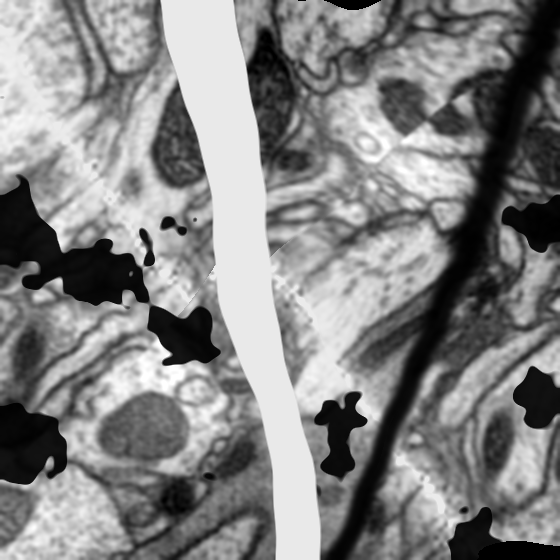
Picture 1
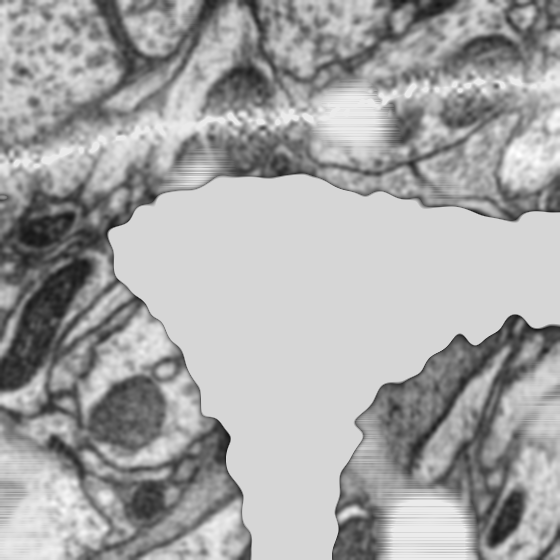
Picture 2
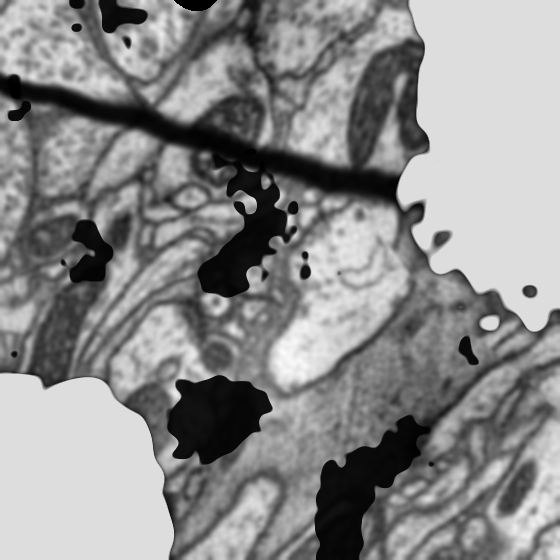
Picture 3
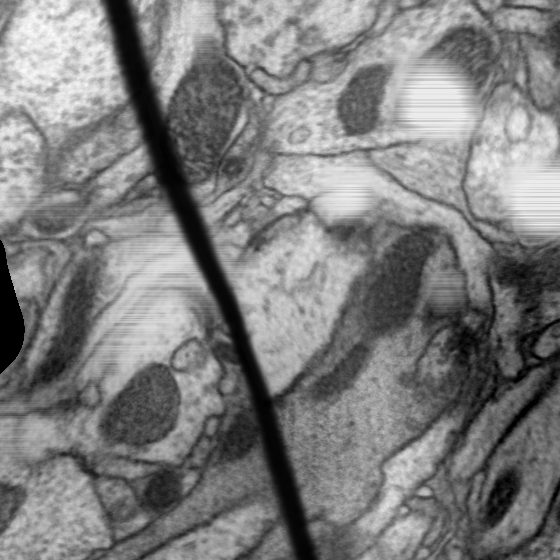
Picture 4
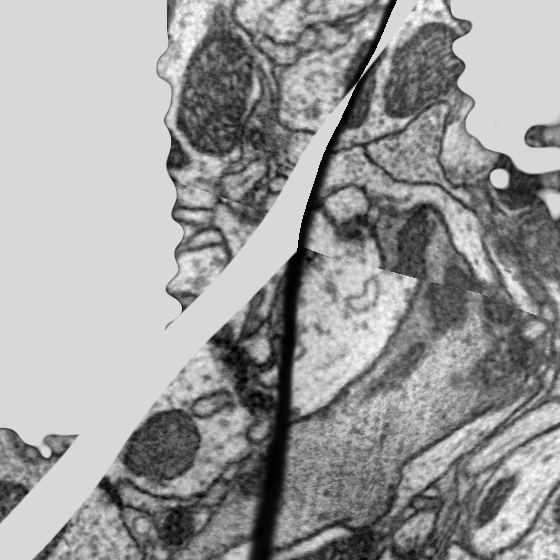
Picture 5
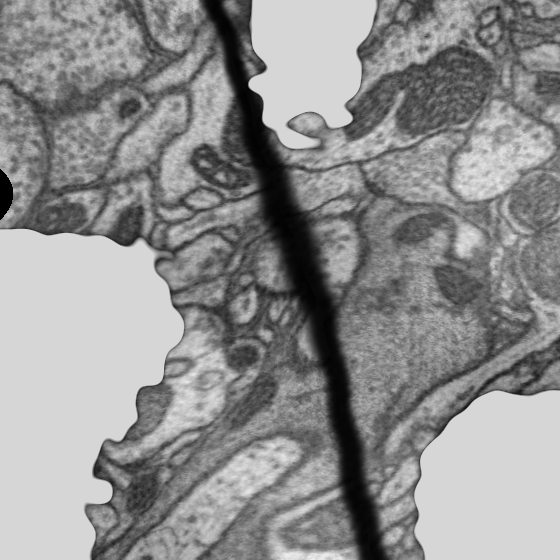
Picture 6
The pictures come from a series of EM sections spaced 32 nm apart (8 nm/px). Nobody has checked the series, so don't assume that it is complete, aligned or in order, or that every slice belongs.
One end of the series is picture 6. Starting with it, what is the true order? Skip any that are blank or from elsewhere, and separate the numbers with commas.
6, 3, 2, 5, 4, 1

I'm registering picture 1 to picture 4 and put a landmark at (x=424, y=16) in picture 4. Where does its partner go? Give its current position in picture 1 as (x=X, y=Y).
(x=445, y=43)

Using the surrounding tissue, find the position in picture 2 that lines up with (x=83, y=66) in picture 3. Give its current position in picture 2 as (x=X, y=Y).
(x=74, y=39)

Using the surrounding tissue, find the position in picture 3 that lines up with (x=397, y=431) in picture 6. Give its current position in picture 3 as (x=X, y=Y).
(x=446, y=425)

